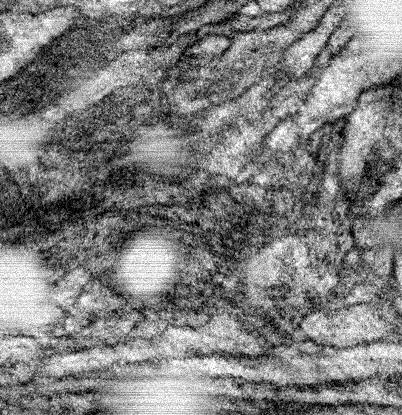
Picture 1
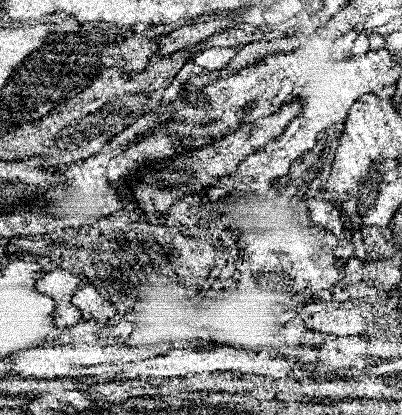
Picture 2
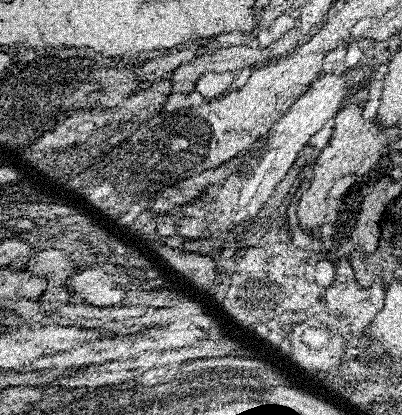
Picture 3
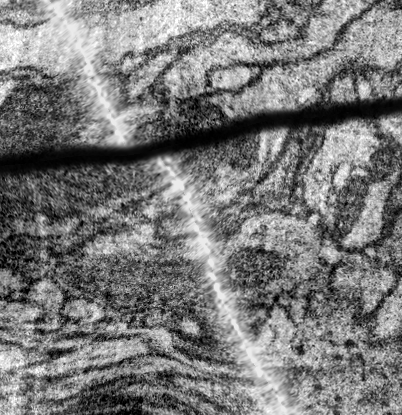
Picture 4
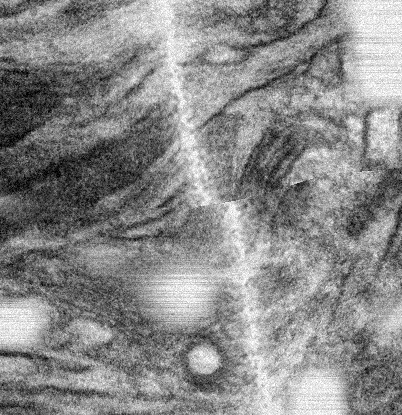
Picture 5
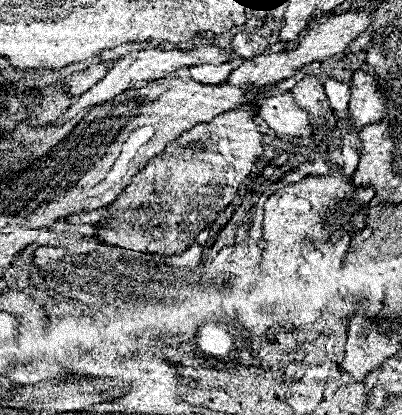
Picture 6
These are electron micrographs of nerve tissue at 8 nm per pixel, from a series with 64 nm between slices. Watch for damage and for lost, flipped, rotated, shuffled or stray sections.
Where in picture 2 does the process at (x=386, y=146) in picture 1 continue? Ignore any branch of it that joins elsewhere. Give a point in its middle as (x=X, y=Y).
(x=379, y=162)

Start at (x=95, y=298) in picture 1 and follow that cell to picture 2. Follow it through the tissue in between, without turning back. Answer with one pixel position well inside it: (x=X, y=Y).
(x=95, y=308)

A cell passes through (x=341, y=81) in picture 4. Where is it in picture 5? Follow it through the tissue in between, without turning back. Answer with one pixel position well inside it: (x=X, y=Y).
(x=324, y=66)

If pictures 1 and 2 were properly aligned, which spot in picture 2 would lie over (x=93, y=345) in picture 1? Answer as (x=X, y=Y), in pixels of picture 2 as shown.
(x=93, y=342)

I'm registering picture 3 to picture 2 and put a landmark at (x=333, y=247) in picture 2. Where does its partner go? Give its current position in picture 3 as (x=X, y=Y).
(x=319, y=259)

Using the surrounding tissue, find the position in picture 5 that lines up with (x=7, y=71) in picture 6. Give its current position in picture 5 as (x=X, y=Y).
(x=25, y=85)

